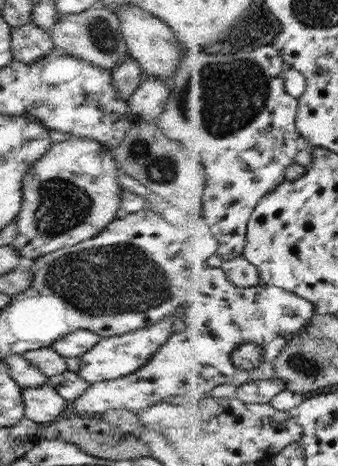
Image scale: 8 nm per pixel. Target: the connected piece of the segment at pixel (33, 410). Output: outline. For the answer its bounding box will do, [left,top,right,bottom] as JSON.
[19,383,70,425]

